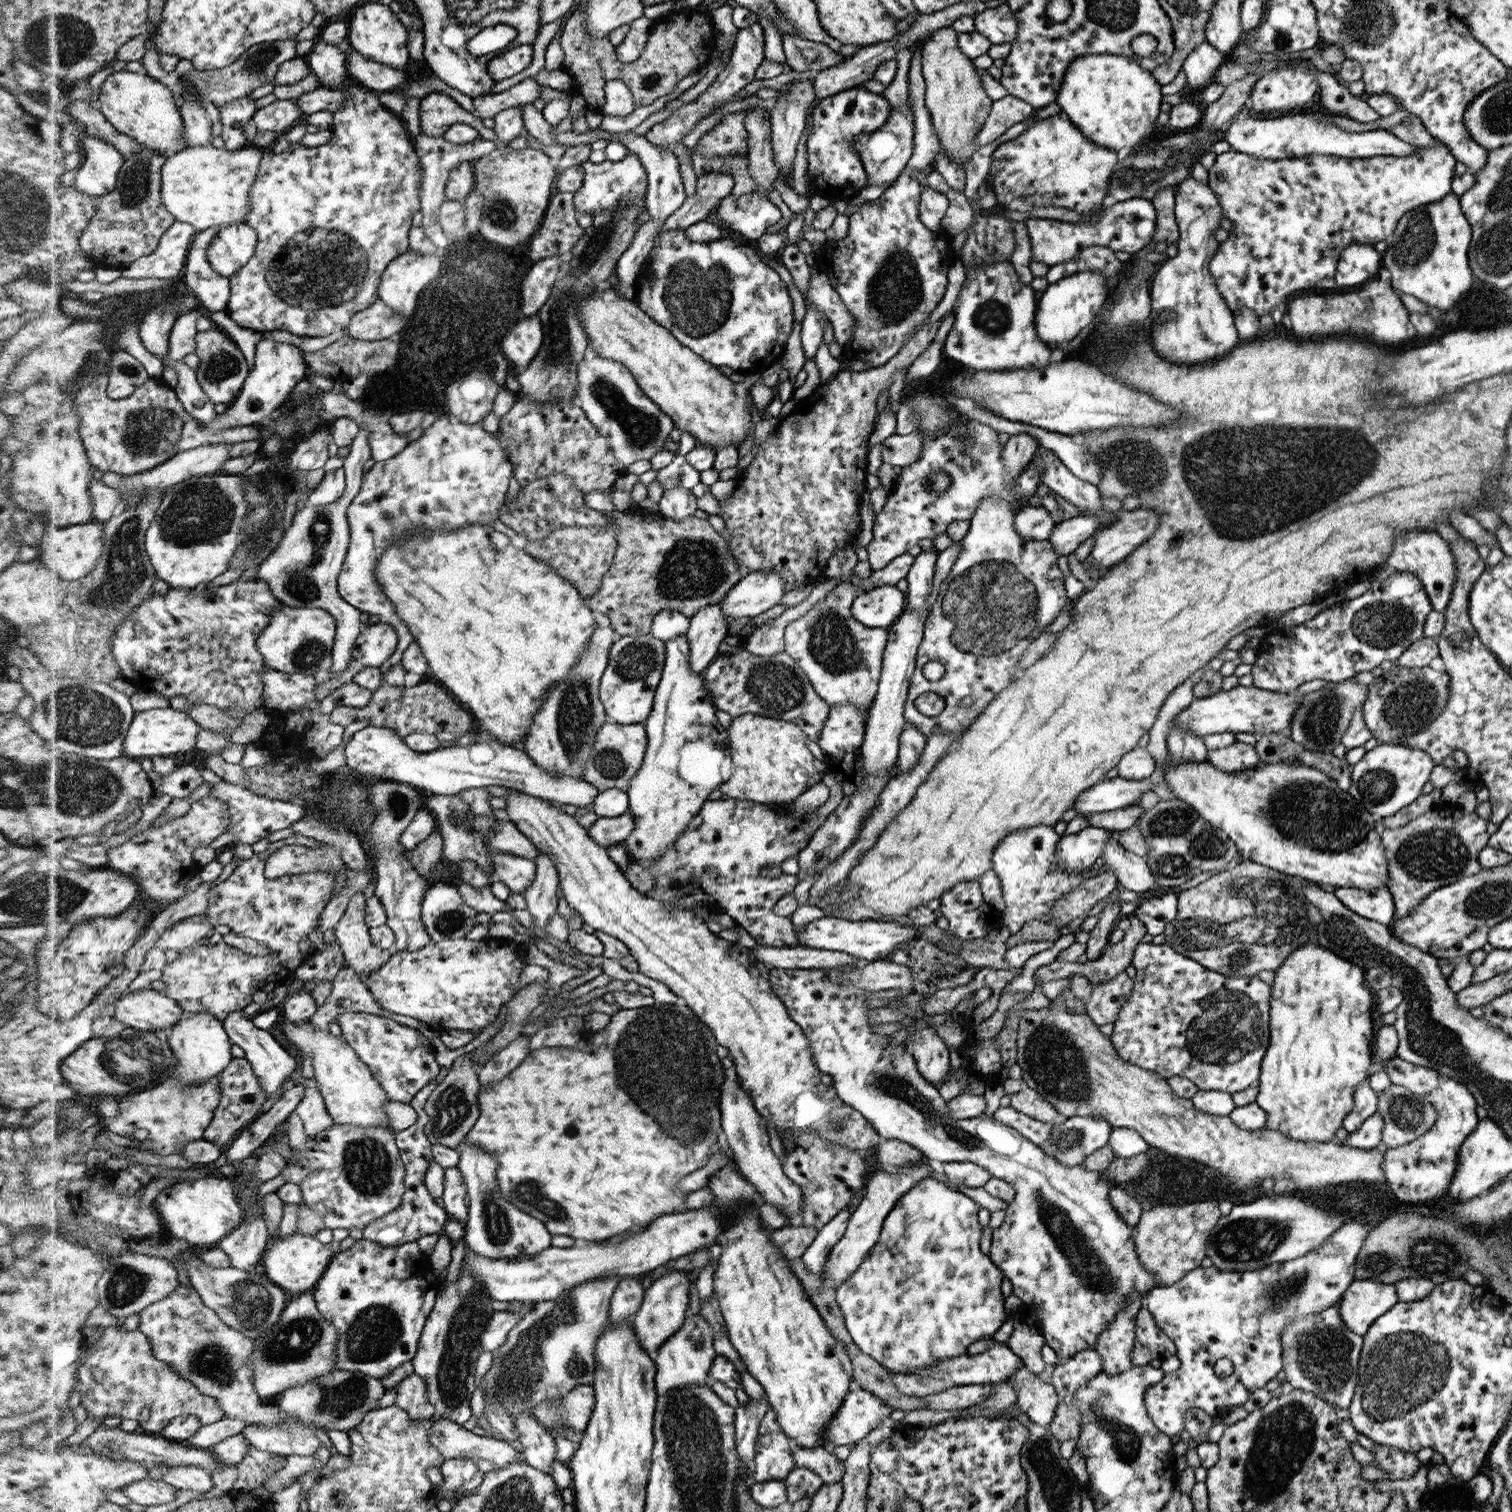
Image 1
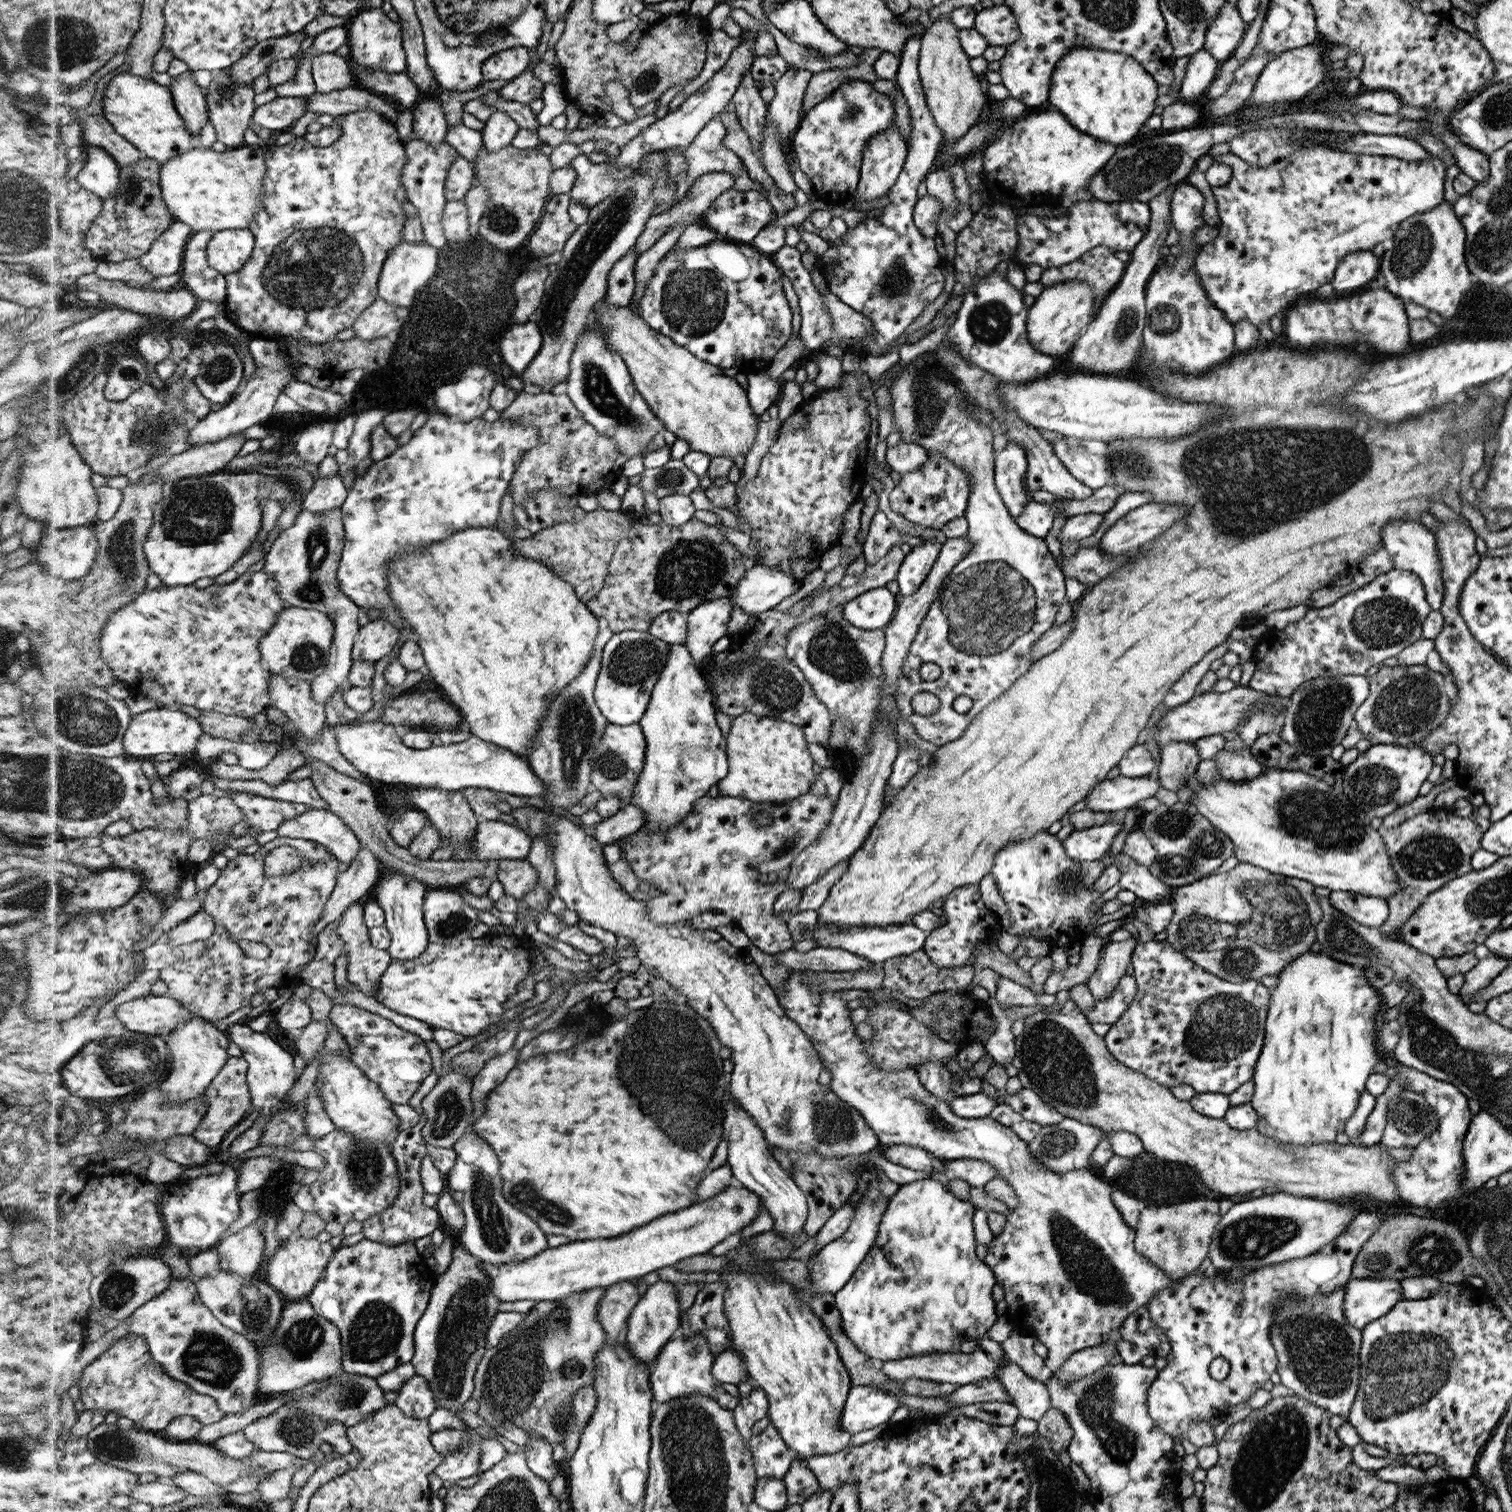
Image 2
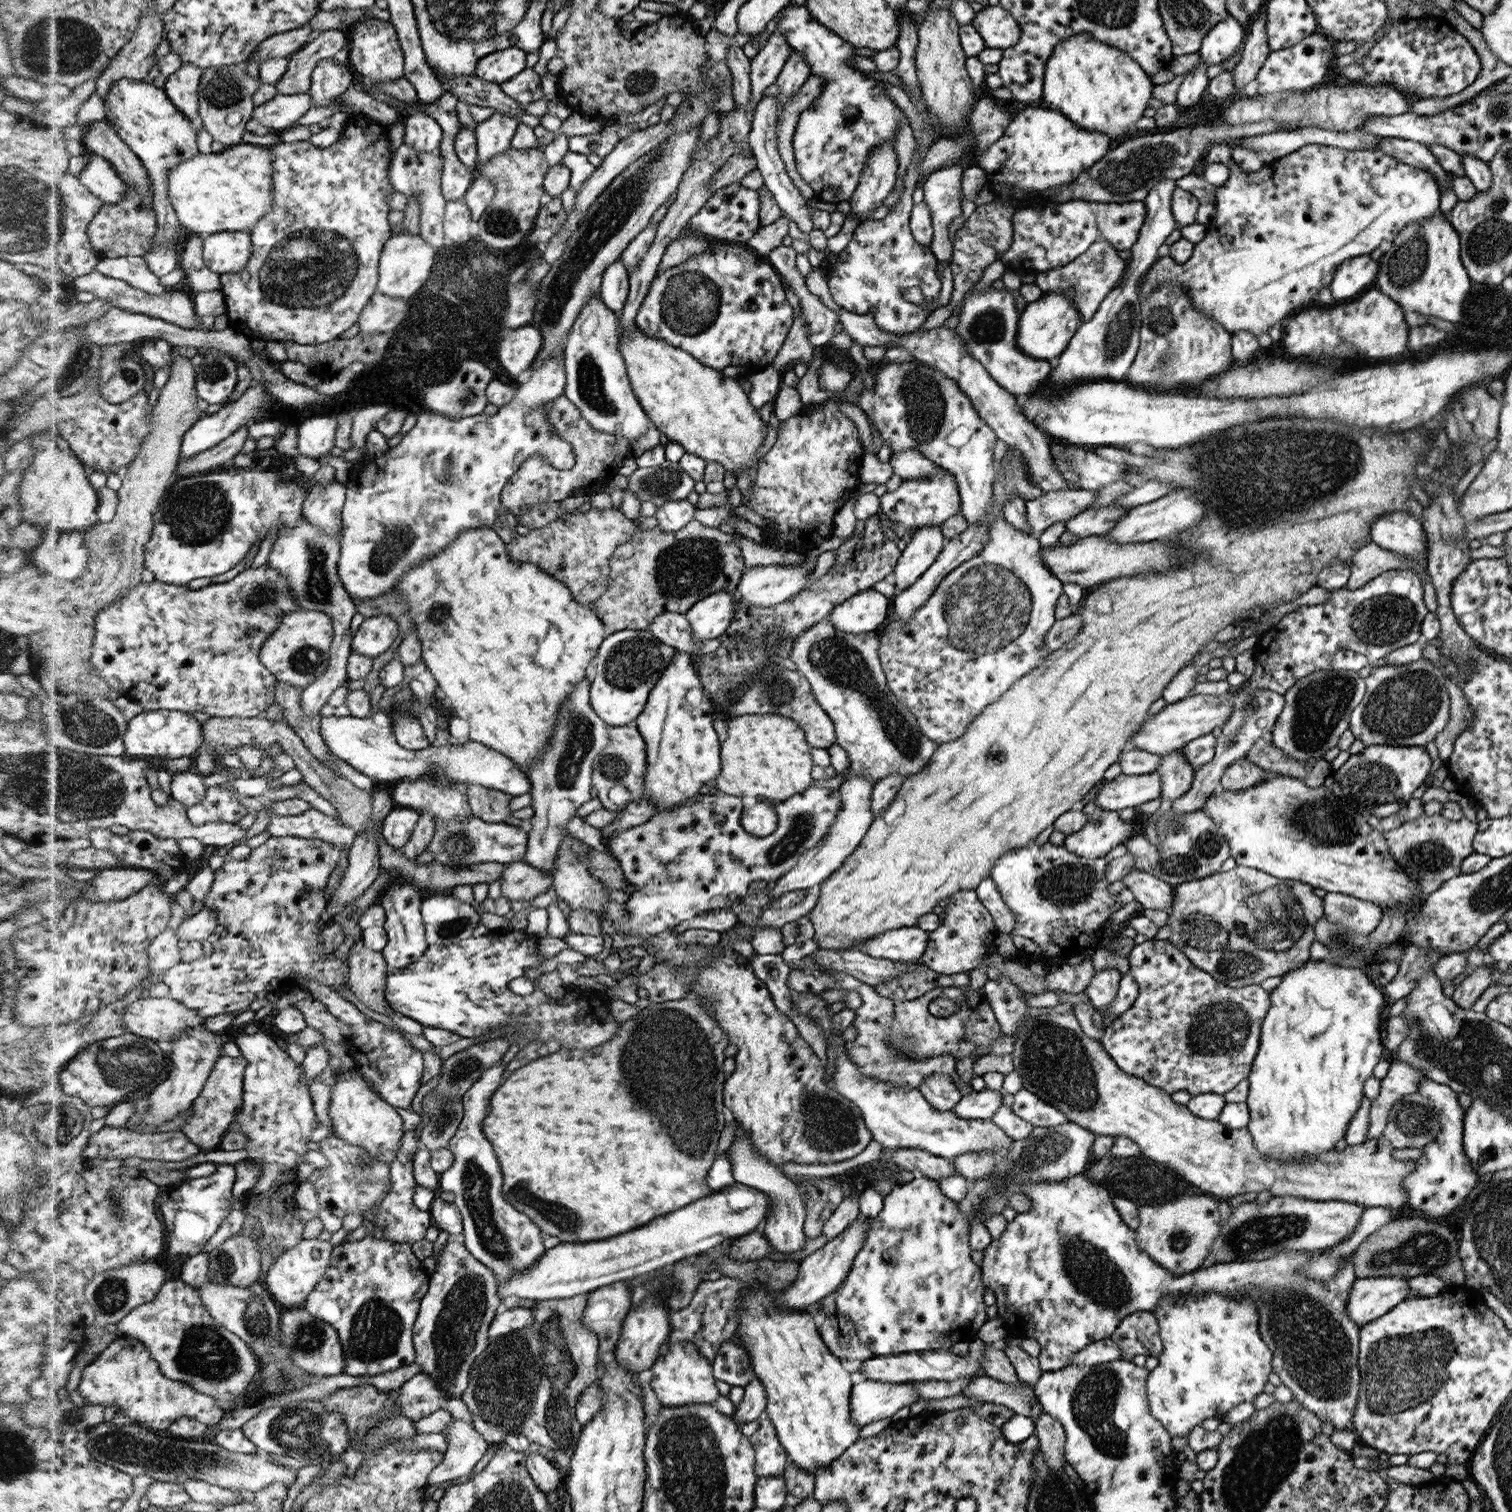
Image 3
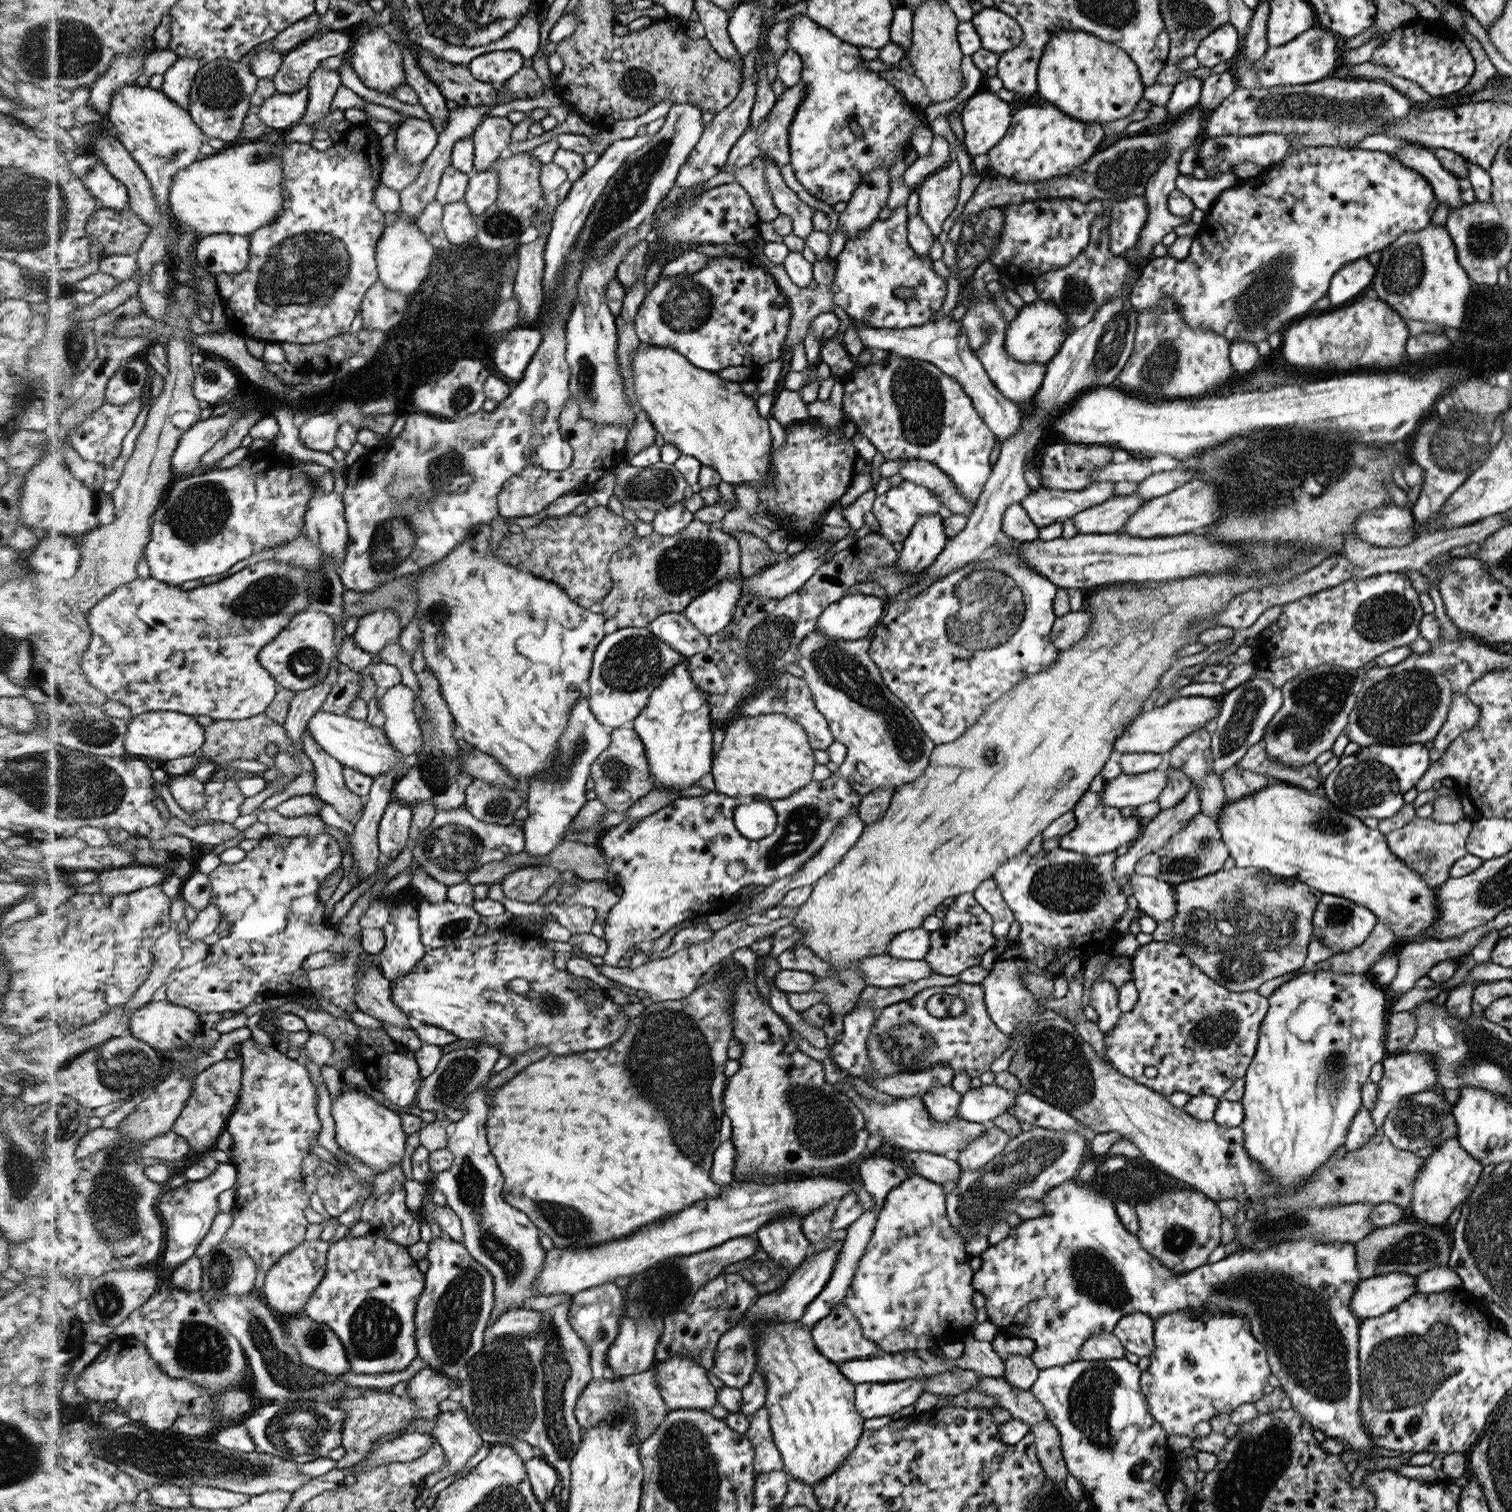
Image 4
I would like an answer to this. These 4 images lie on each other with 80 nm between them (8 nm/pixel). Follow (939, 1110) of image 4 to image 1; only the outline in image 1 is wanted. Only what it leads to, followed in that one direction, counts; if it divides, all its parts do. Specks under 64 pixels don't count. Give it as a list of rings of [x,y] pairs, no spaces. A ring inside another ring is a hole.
[[[926,1020],[914,1022],[915,1029],[909,1034],[907,1052],[918,1062],[919,1072],[924,1078],[938,1089],[950,1073],[948,1048]]]

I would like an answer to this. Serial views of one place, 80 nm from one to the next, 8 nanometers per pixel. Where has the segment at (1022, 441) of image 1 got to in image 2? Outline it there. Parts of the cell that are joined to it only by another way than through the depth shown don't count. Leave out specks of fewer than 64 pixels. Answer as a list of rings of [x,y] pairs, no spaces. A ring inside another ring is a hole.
[[[1008,441],[1006,448],[995,454],[995,486],[1014,521],[1029,502],[1024,487],[1027,470],[1028,459],[1020,445]]]

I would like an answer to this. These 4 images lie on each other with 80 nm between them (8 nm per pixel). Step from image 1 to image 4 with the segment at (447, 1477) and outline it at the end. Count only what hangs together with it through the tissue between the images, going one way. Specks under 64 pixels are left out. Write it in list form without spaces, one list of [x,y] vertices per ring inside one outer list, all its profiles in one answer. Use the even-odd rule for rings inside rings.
[[[465,1409],[441,1412],[435,1418],[432,1437],[444,1449],[445,1462],[440,1471],[424,1478],[424,1489],[432,1489],[449,1476],[462,1476],[466,1461],[483,1446],[484,1441],[468,1421]]]

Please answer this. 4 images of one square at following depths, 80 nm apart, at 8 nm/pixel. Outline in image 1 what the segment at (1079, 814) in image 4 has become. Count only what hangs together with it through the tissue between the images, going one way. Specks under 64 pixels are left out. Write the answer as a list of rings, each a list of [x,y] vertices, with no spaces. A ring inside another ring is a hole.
[[[1087,827],[1073,834],[1064,834],[1058,844],[1058,860],[1065,874],[1090,871],[1101,862],[1110,832],[1106,828]]]

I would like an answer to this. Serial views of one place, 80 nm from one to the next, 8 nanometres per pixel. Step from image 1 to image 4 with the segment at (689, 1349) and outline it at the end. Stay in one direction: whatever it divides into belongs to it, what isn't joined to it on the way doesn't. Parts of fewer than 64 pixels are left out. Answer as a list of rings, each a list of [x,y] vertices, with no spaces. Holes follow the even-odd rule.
[[[679,1354],[657,1365],[657,1385],[670,1410],[696,1409],[710,1411],[718,1401],[718,1392],[710,1381],[702,1364],[696,1364],[689,1356]]]

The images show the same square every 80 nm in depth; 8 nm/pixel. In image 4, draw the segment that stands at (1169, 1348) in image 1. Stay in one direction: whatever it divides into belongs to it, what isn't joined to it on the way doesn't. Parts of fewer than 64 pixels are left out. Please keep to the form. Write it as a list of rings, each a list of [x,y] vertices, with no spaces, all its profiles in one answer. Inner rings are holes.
[[[1142,1312],[1123,1316],[1113,1333],[1120,1339],[1125,1352],[1148,1357],[1154,1350],[1154,1319]]]

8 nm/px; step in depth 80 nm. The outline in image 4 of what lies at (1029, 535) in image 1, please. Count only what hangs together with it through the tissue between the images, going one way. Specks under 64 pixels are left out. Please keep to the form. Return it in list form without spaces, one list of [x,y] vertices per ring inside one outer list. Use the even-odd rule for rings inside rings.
[[[1102,482],[1102,484],[1091,484],[1082,491],[1051,490],[1042,487],[1028,494],[1027,498],[1019,503],[1040,529],[1056,522],[1063,523],[1112,496],[1114,496],[1114,483]]]

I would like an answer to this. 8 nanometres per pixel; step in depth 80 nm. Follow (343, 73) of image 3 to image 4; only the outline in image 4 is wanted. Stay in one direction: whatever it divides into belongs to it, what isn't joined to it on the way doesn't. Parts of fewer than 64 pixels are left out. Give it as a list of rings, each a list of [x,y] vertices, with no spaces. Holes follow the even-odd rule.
[[[317,68],[311,74],[308,85],[310,103],[299,124],[307,124],[313,131],[313,125],[328,116],[337,88],[342,84],[338,70]]]

